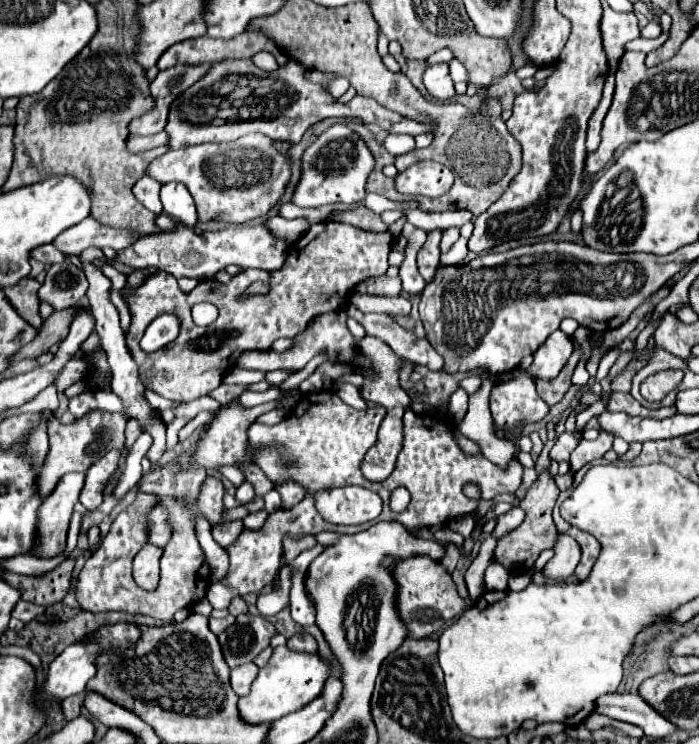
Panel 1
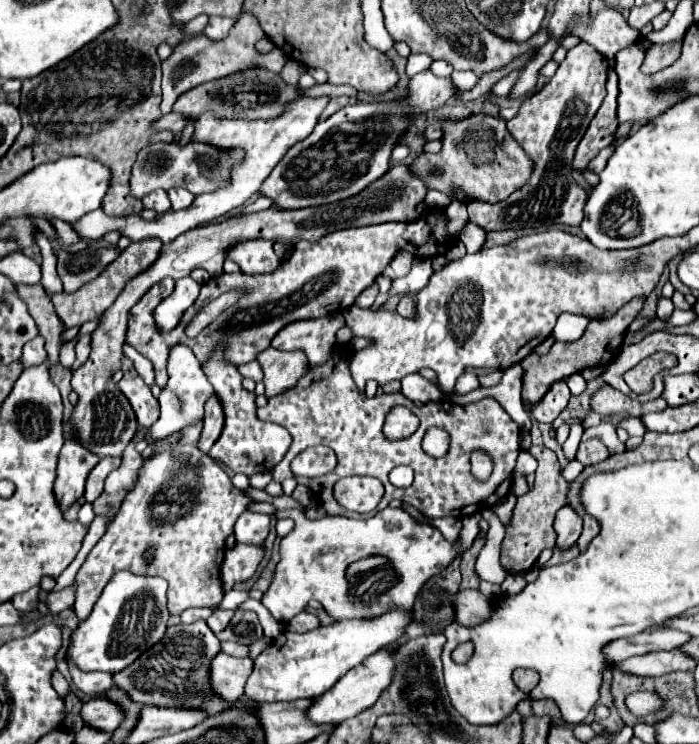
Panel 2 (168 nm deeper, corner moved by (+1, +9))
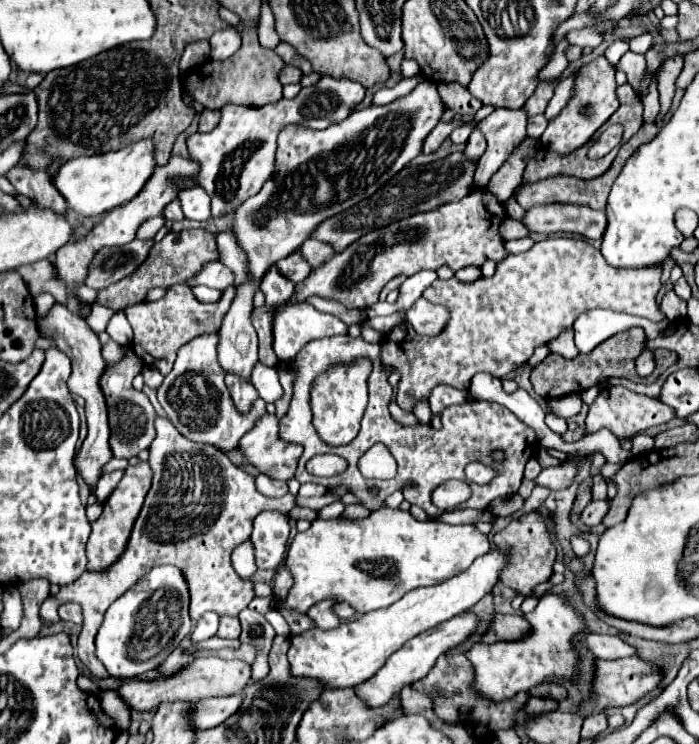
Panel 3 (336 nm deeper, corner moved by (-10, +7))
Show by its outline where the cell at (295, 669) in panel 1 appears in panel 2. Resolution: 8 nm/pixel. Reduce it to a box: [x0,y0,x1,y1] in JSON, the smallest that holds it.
[244,609,412,701]

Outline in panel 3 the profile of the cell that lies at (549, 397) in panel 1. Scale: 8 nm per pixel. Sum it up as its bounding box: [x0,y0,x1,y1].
[531,327,677,397]

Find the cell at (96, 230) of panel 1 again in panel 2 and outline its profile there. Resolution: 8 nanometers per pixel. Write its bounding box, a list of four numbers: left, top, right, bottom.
[74,97,330,243]

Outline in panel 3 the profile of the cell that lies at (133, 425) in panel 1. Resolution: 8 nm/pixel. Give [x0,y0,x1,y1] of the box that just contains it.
[87,463,153,571]

